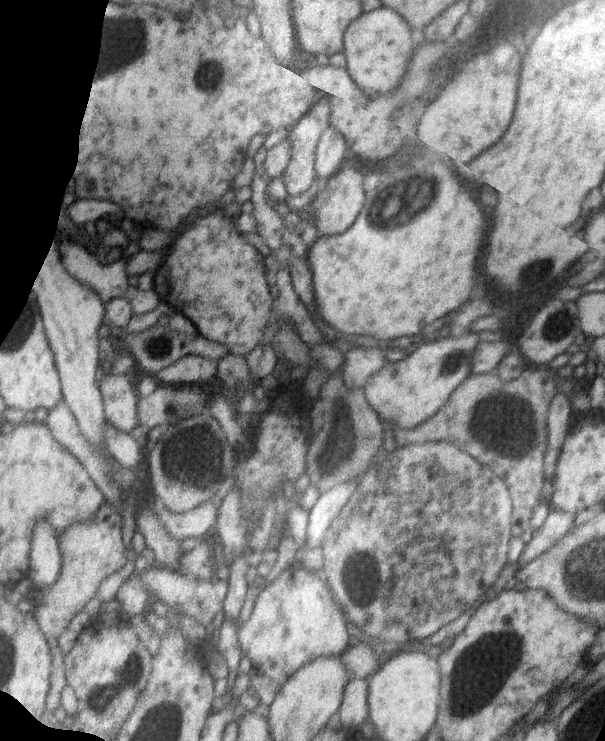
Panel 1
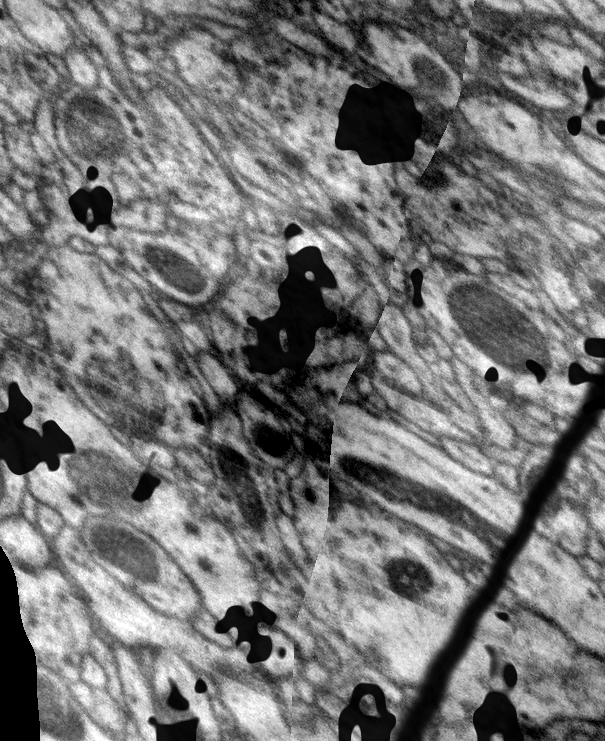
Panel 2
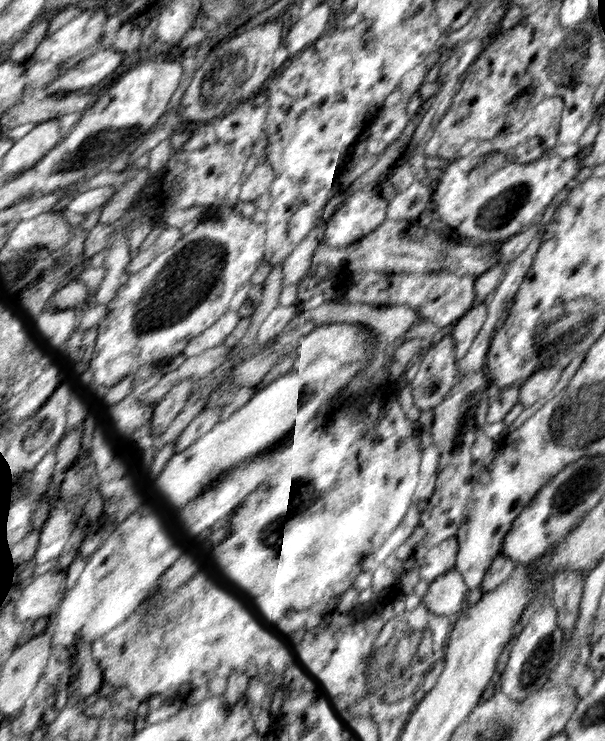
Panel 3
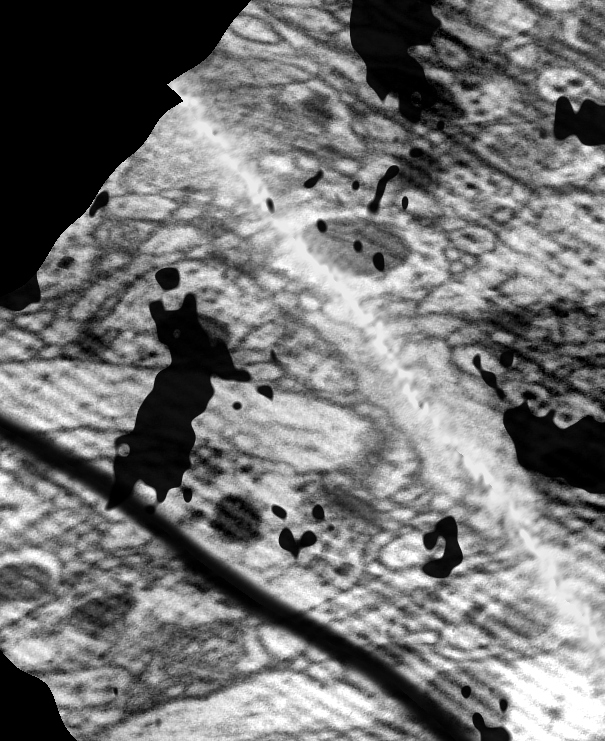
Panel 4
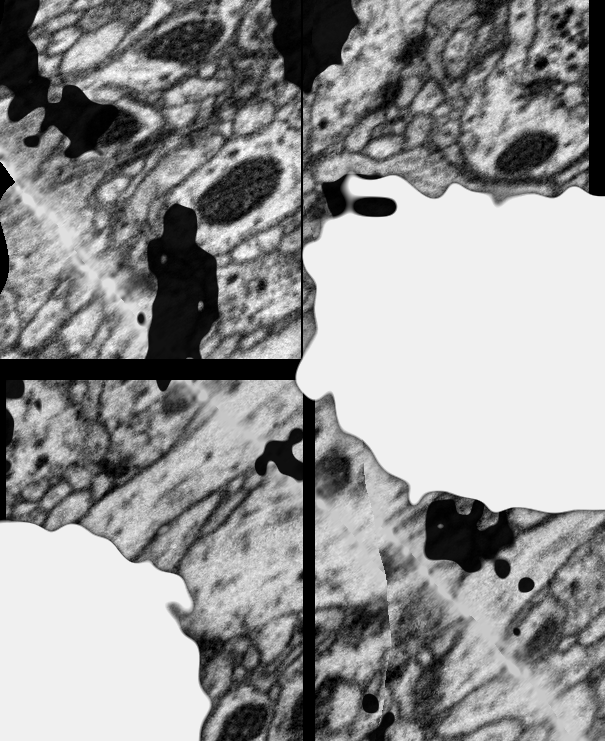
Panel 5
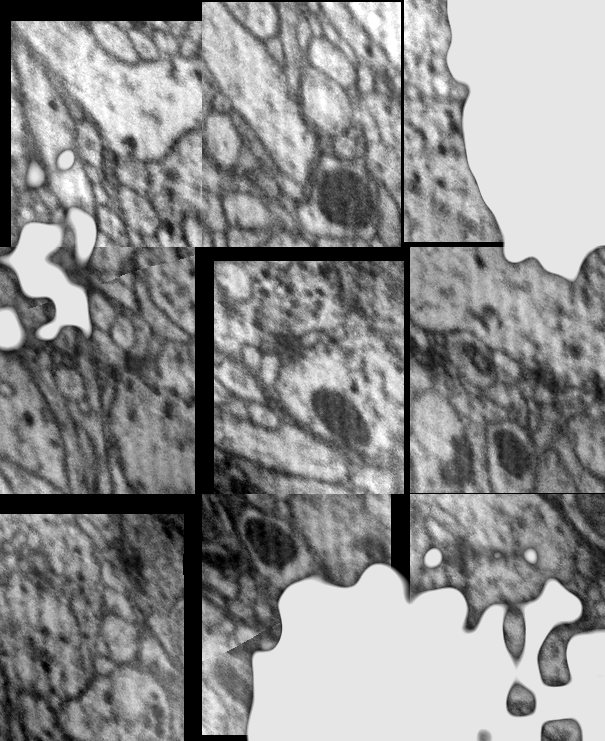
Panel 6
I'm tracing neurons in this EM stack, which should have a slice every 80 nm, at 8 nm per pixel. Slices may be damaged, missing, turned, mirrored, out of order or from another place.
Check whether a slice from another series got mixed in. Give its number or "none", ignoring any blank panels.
1

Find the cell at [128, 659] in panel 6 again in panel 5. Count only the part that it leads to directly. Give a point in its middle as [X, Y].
[76, 335]

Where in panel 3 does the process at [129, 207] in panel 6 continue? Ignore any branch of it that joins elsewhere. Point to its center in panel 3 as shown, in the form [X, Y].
[71, 723]

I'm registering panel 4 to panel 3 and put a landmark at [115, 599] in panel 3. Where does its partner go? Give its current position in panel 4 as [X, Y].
[35, 409]

